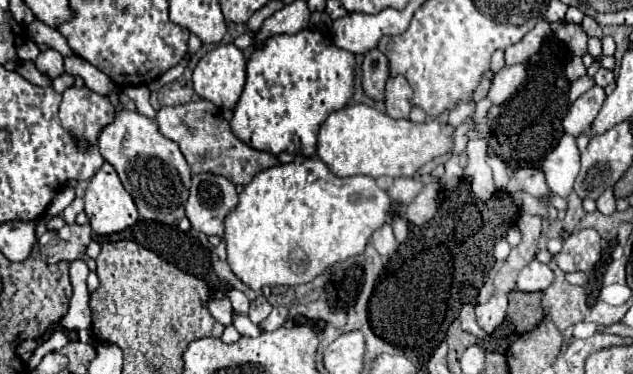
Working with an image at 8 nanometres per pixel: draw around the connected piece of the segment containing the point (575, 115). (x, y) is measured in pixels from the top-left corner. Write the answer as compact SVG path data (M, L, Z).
M594 85L590 91L586 91L582 97L578 97L572 103L572 109L564 119L564 131L572 133L572 135L588 131L600 111L600 107L604 105L604 101L606 101L604 89Z

